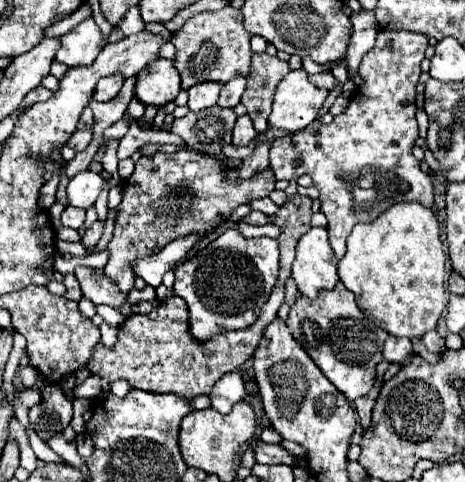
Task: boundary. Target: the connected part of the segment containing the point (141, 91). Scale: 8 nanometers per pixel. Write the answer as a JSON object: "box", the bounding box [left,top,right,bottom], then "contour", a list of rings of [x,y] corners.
{"box":[135,58,181,106],"contour":[[[157,58],[151,66],[147,66],[137,74],[135,96],[143,104],[163,106],[167,102],[173,102],[179,92],[181,92],[181,78],[177,68],[173,66],[173,60]]]}

